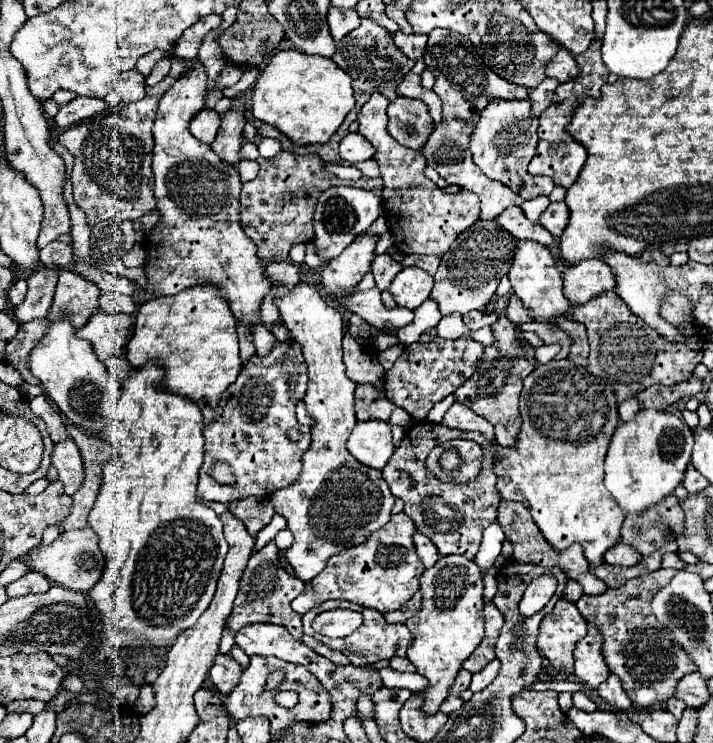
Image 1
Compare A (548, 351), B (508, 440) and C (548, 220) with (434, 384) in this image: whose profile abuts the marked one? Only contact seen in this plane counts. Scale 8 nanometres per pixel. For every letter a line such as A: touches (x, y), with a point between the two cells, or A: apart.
A: apart
B: touches (473, 371)
C: apart

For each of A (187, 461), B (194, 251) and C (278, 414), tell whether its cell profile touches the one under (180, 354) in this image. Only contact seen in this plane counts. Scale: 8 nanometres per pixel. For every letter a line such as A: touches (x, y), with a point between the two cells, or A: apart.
A: touches (163, 379)
B: touches (202, 282)
C: touches (222, 392)

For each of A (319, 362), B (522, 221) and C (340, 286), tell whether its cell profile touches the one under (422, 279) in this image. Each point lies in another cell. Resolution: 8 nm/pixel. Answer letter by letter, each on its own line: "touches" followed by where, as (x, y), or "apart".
A: apart
B: apart
C: apart

